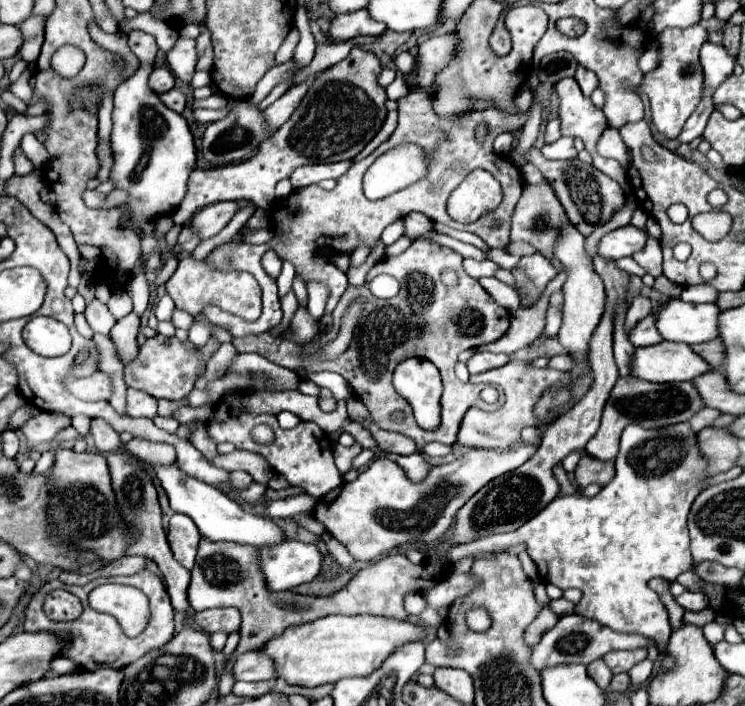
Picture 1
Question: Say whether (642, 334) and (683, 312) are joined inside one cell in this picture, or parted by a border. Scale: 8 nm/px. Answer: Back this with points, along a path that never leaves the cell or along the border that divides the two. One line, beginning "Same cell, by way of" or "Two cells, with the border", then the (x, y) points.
Two cells, with the border (655, 314), (657, 329), (659, 330), (659, 333), (663, 336), (664, 340)

